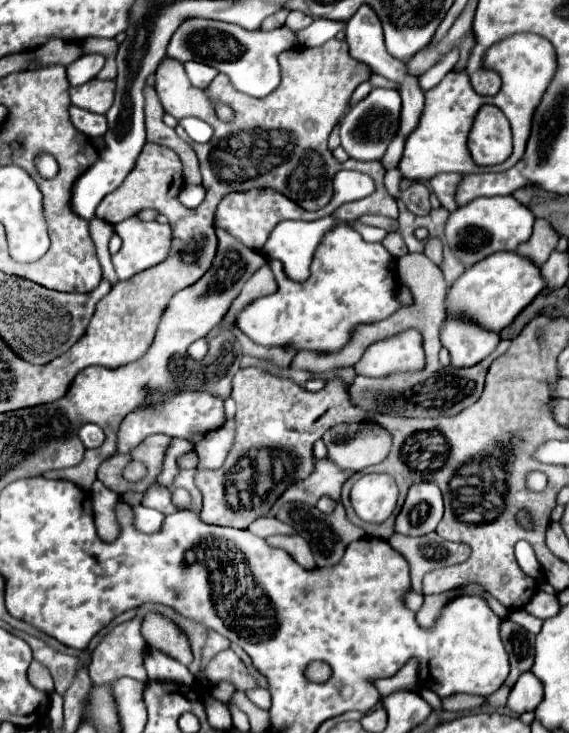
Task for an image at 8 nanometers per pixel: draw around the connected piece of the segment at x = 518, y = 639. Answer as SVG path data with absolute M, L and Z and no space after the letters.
M503 620L503 624L501 624L501 638L503 638L505 650L509 652L509 660L511 660L511 674L505 680L505 684L497 692L493 692L489 698L465 698L465 696L461 696L459 702L457 702L457 696L441 698L443 710L463 712L463 710L475 710L481 704L505 706L507 696L509 696L513 684L517 682L517 678L523 672L531 670L531 666L533 666L533 658L535 658L535 634L529 634L525 628L513 624L511 620Z

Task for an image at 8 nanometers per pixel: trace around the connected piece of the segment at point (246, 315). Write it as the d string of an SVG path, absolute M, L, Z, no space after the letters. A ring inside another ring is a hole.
M339 224L317 246L307 282L299 284L289 280L279 260L271 260L269 266L279 286L277 292L245 306L237 320L239 330L257 344L337 352L349 342L355 326L383 320L399 310L399 302L395 302L397 278L391 254L383 244L363 242L347 224Z

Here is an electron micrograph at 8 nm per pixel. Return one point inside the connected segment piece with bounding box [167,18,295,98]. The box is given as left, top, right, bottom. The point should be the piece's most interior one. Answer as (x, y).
(249, 58)

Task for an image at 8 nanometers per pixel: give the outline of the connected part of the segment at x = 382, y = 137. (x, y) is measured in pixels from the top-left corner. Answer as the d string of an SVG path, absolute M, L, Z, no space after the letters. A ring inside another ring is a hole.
M373 88L371 94L353 106L341 124L341 146L351 158L357 160L381 160L389 142L399 130L399 112L401 96L389 88Z

